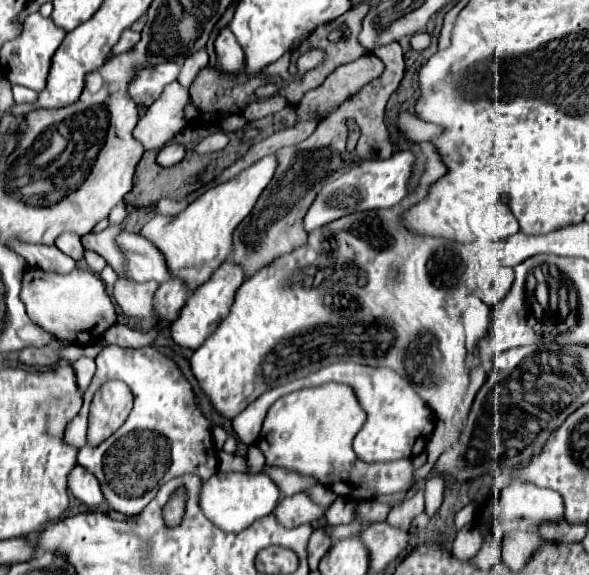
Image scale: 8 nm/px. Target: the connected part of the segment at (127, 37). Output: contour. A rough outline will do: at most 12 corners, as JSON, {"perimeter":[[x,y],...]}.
{"perimeter":[[126,29],[112,53],[132,49],[140,39],[140,33]]}

